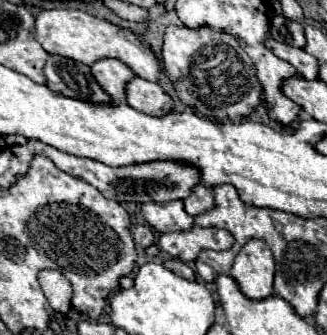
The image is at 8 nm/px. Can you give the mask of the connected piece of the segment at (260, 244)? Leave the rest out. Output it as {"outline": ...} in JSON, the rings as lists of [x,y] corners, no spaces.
{"outline":[[[251,238],[237,254],[229,274],[235,278],[245,296],[253,300],[271,296],[275,260],[269,246],[259,238]]]}

